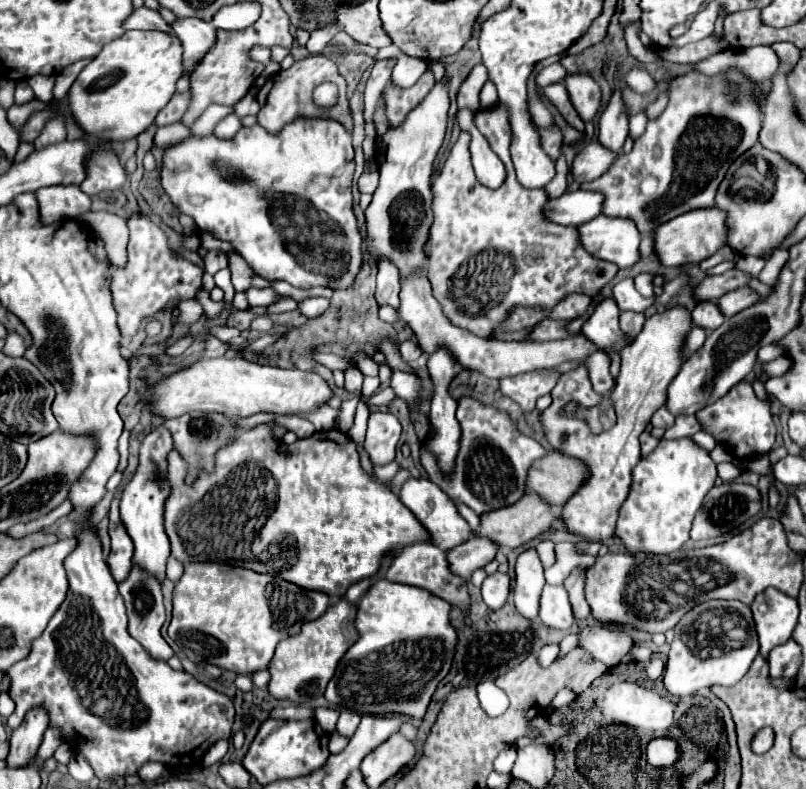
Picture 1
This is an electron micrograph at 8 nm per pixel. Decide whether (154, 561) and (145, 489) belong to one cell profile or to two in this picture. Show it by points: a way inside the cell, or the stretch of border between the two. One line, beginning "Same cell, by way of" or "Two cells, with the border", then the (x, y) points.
Same cell, by way of (160, 548), (147, 508)

